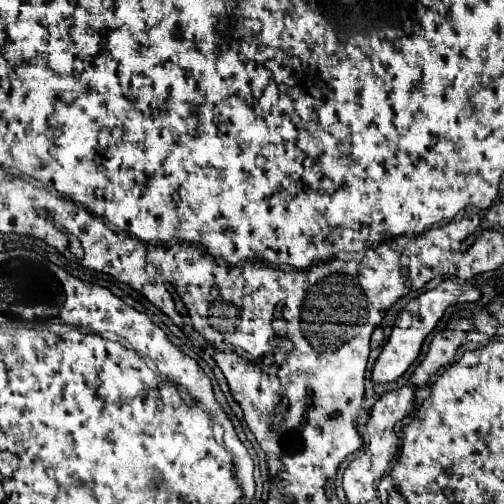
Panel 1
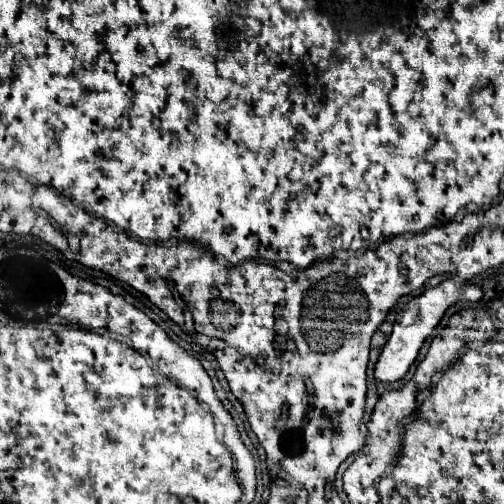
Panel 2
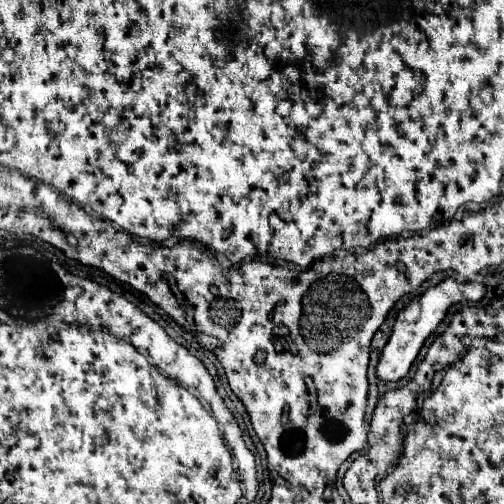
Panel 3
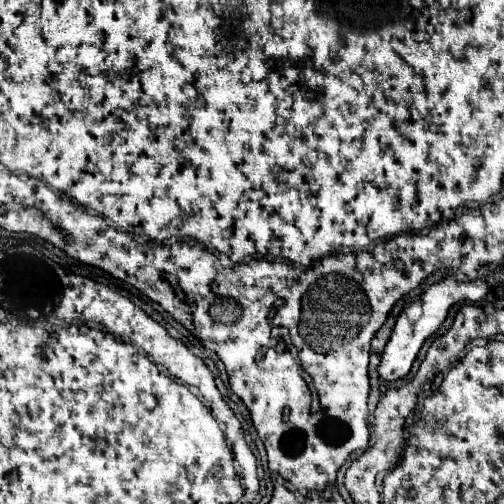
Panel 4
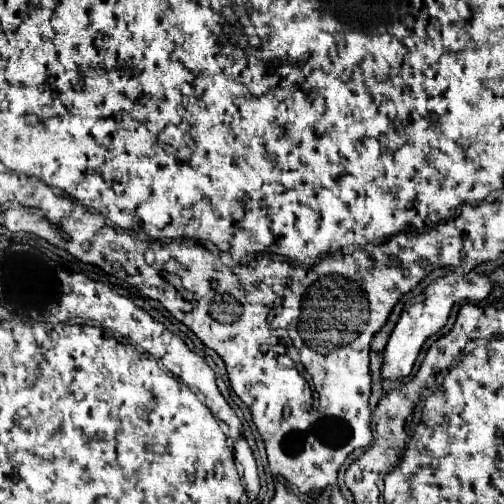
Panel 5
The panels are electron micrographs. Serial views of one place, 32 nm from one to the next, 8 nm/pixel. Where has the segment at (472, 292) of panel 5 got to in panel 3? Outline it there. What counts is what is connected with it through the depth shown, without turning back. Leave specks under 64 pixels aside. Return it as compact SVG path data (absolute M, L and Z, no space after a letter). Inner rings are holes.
M446 278L444 282L440 282L438 286L428 288L420 298L414 298L402 312L398 312L398 318L394 322L394 330L390 340L386 342L382 354L380 354L380 362L376 366L376 376L384 382L396 382L400 378L404 378L412 366L412 362L416 360L424 340L436 330L436 326L442 322L442 318L446 316L448 308L452 304L456 304L463 300L478 302L484 297L484 286L477 282L459 283L454 278Z

